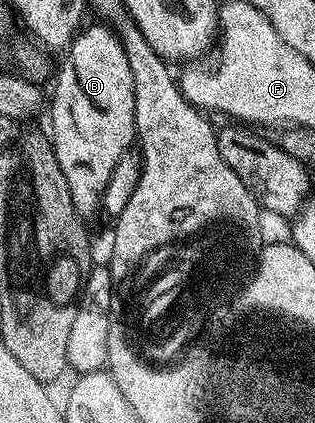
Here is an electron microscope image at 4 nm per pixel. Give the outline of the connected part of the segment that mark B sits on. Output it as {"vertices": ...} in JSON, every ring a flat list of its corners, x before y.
{"vertices":[[101,23,96,24,90,29,82,28,68,42,69,50,57,69,57,82,53,85,53,102,50,105,48,102,47,105,50,129,48,132,51,134,55,159,59,159,59,171,63,171,63,179,67,179,71,203,75,203,78,213,86,219,92,218,92,213,102,208,105,188,115,171,115,163,119,163,121,156,134,148,137,131,135,91,131,67,127,67,125,49,112,28]]}

